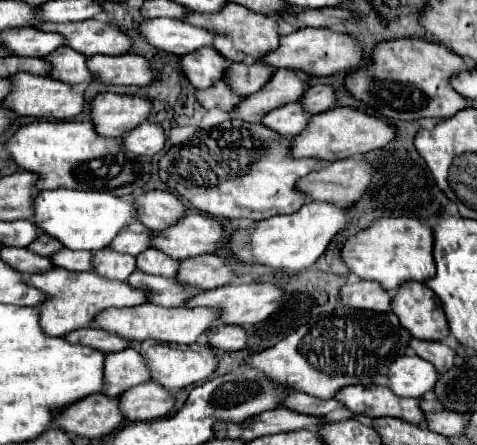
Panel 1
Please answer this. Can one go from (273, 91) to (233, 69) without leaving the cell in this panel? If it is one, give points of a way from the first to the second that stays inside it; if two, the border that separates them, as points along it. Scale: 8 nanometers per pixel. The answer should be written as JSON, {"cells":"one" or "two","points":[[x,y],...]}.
{"cells":"two","points":[[242,96],[255,94],[259,89],[262,89],[271,78],[274,70]]}

